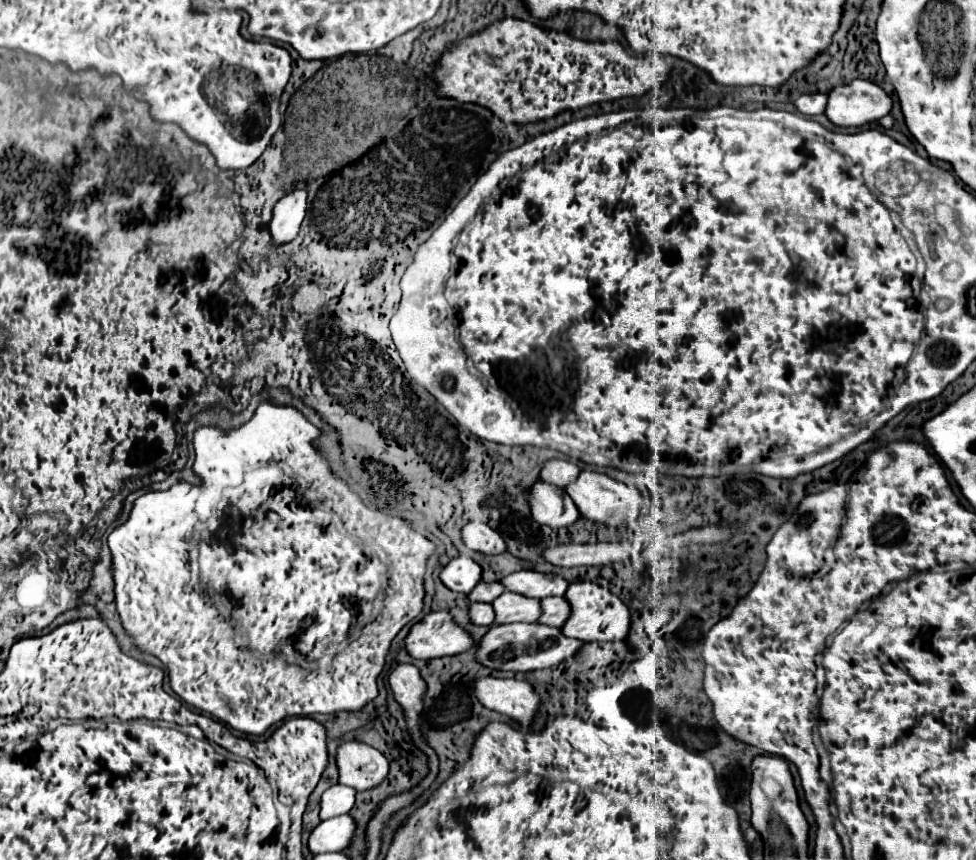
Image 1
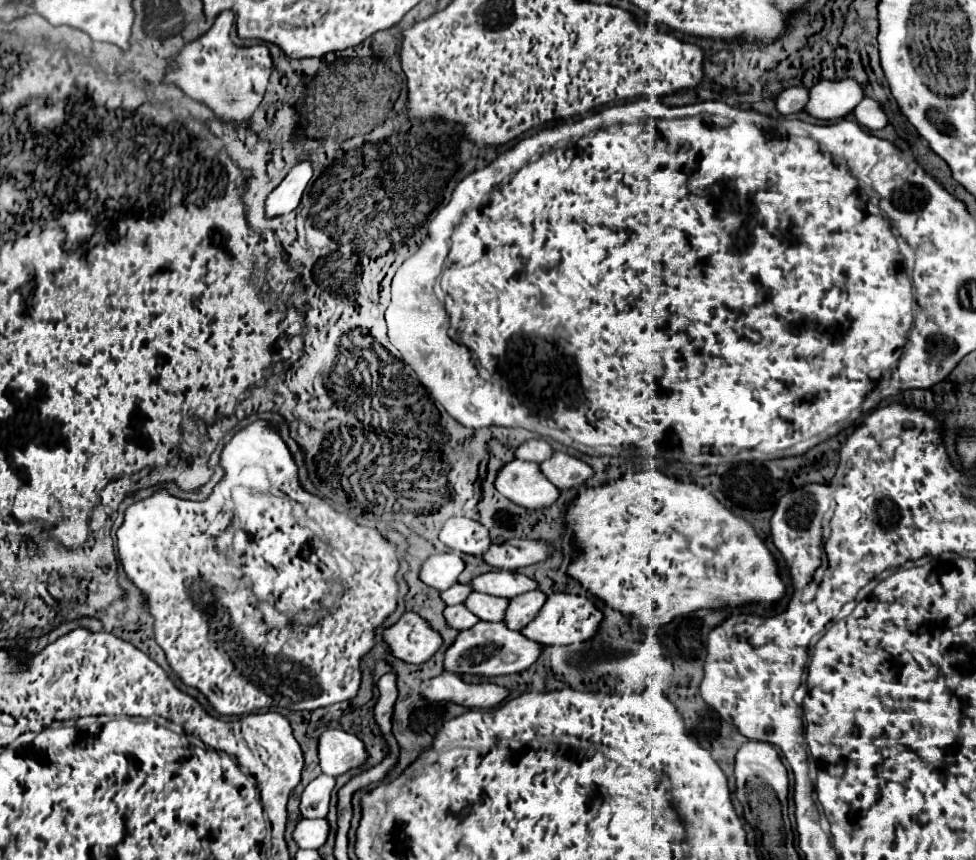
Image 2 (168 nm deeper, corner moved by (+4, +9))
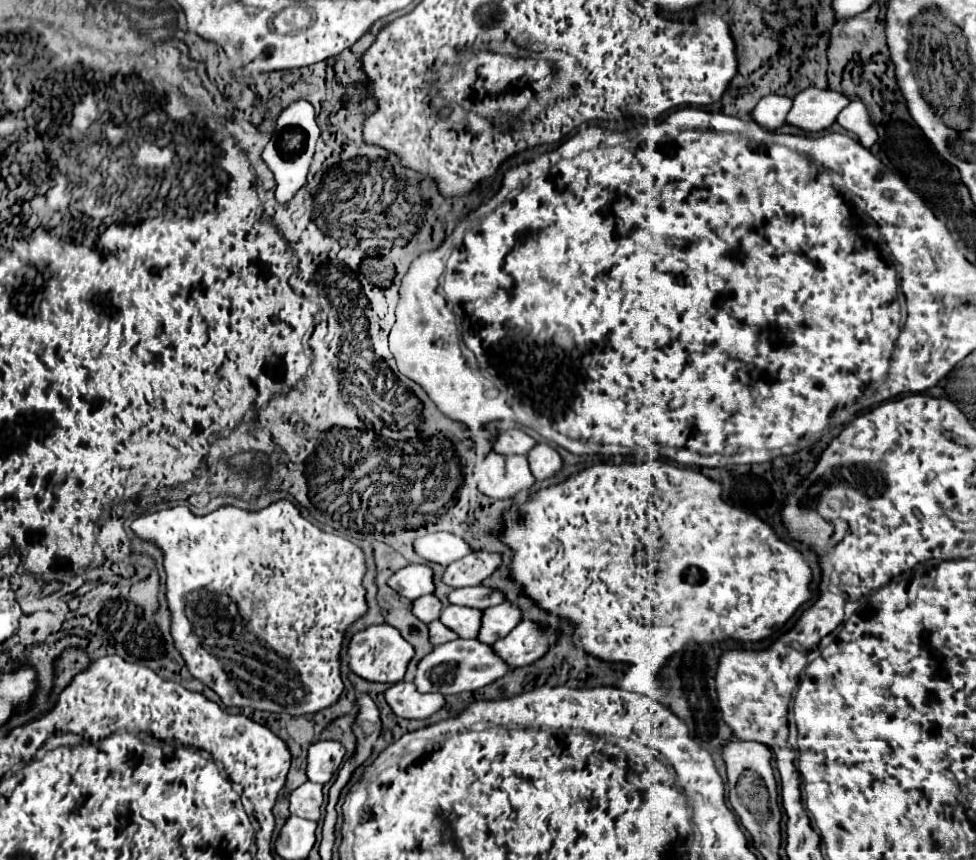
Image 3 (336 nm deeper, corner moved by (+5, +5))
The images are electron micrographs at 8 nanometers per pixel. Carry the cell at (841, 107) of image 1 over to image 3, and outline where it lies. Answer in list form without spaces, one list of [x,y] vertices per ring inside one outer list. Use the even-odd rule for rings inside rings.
[[[809,88],[793,98],[793,108],[787,114],[787,122],[799,126],[805,132],[821,132],[829,128],[837,114],[849,104],[849,98],[831,88]]]

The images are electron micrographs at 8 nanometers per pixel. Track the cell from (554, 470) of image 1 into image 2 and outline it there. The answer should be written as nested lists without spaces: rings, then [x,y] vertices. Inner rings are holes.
[[[526,440],[524,444],[520,444],[514,450],[514,456],[520,460],[530,460],[530,462],[544,462],[546,458],[550,458],[552,454],[552,446],[546,440]]]

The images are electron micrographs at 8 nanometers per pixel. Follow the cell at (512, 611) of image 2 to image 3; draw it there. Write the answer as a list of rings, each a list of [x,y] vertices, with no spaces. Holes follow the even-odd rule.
[[[503,602],[491,606],[483,612],[483,624],[479,630],[479,640],[493,644],[497,638],[505,638],[523,620],[523,610],[513,602]]]

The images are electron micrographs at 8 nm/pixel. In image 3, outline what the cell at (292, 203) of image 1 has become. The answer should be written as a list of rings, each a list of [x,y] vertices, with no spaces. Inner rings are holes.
[[[297,100],[281,112],[273,140],[263,150],[263,160],[267,162],[269,170],[275,174],[277,182],[275,200],[279,204],[287,204],[295,196],[295,192],[305,184],[317,140],[319,140],[319,126],[315,122],[315,110],[307,100]]]

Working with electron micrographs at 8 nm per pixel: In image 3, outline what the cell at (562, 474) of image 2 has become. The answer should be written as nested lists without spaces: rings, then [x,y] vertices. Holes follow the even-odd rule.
[[[537,444],[529,456],[529,466],[531,466],[531,472],[537,480],[549,480],[553,478],[557,472],[561,472],[563,468],[563,460],[561,456],[557,454],[557,450],[553,450],[551,446],[547,444]]]

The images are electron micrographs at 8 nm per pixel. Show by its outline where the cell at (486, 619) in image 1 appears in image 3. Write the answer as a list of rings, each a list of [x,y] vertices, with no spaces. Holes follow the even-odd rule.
[[[441,620],[429,622],[429,636],[431,636],[431,642],[433,642],[435,646],[445,644],[445,642],[457,638],[457,634],[453,634],[453,630],[447,630],[447,626],[445,626]]]

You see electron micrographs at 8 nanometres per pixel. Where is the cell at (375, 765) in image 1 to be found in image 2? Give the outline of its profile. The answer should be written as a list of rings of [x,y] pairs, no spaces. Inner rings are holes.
[[[326,730],[318,742],[320,768],[328,776],[340,776],[366,762],[366,750],[358,736],[344,730]]]

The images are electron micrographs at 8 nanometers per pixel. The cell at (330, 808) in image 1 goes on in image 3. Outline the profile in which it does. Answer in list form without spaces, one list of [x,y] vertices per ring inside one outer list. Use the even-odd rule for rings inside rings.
[[[305,782],[291,794],[291,814],[307,820],[319,820],[321,818],[321,804],[323,804],[323,786]]]

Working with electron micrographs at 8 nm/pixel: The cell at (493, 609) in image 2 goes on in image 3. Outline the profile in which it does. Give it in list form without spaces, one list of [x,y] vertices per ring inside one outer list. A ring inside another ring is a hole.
[[[445,606],[441,614],[441,622],[455,630],[461,638],[475,638],[477,630],[481,626],[481,614],[483,610],[473,610],[467,606]]]

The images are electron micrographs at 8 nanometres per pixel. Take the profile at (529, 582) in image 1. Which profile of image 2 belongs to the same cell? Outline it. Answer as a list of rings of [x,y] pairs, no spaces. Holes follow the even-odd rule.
[[[492,570],[482,576],[476,576],[470,582],[470,588],[474,592],[490,594],[490,596],[500,596],[500,598],[514,598],[518,594],[534,590],[538,584],[522,574],[516,572],[506,572],[506,570]]]

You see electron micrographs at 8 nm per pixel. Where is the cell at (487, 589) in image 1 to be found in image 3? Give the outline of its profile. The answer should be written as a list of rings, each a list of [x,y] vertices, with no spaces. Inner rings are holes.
[[[433,594],[423,596],[423,598],[413,602],[413,614],[417,618],[421,618],[423,622],[437,620],[441,616],[441,612],[443,612],[443,602],[437,596],[433,596]]]

